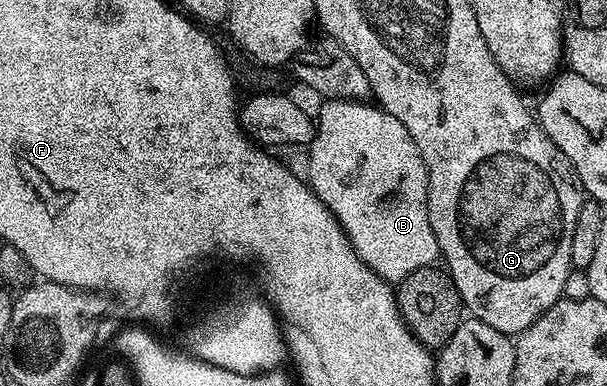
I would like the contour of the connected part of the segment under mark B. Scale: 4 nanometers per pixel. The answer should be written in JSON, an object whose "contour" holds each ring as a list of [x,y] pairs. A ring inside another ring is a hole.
{"contour":[[[324,100],[321,105],[316,136],[306,148],[306,162],[312,165],[312,177],[306,183],[344,228],[355,259],[385,282],[399,282],[414,270],[433,267],[441,255],[428,213],[428,167],[406,126],[372,102]]]}

